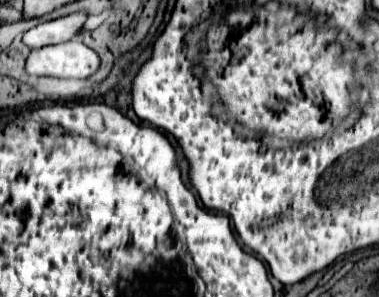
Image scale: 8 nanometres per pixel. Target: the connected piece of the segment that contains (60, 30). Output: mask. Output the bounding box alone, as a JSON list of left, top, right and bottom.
[24,11,88,49]

